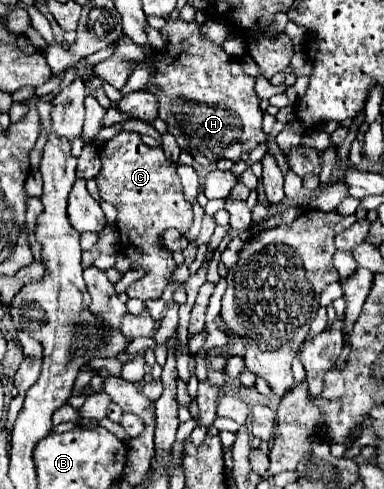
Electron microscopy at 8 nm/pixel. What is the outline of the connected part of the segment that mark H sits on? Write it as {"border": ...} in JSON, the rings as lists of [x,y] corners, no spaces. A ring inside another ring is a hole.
{"border":[[[167,21],[167,25],[159,31],[167,45],[147,57],[147,63],[153,67],[153,75],[145,91],[157,97],[159,117],[167,123],[167,133],[177,139],[177,145],[187,151],[197,163],[211,165],[219,159],[239,161],[243,151],[251,151],[255,145],[265,141],[265,133],[261,131],[263,113],[259,109],[259,97],[253,89],[255,79],[243,73],[241,61],[233,55],[227,55],[221,45],[215,45],[207,35],[203,35],[197,21]]]}

